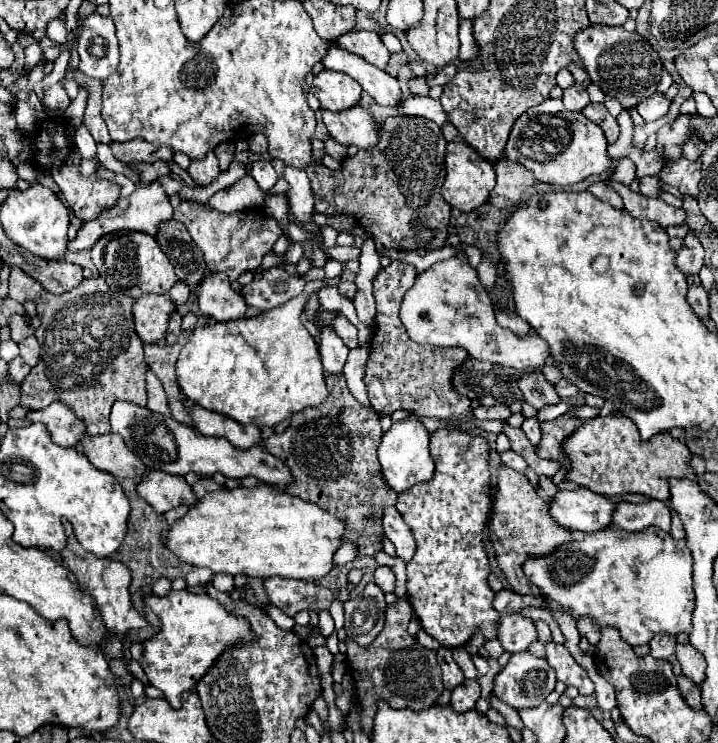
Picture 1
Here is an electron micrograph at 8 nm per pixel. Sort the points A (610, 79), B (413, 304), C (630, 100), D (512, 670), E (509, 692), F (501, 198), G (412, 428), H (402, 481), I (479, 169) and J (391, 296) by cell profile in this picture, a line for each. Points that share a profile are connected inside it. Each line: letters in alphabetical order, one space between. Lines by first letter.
A C
B
D E
F
G H
I
J

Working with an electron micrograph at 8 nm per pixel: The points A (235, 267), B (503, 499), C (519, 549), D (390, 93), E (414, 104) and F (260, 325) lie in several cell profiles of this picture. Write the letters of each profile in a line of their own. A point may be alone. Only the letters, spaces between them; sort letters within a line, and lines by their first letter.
A
B C
D
E
F

